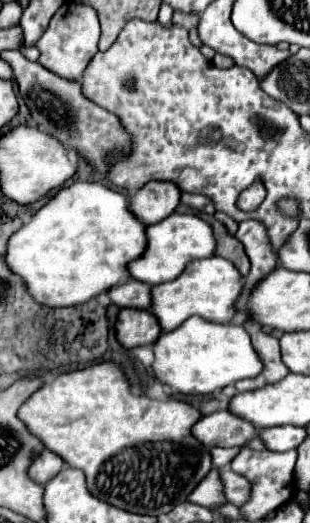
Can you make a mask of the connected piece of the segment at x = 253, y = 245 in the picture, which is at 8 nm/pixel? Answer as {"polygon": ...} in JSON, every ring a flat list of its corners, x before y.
{"polygon":[[254,220,240,222,236,238,244,244,246,254,252,262,252,270,250,270,250,274,246,278,246,286,244,286,246,290,250,290,250,286,254,286,254,282,262,280,278,264,278,260,276,260,276,254,270,250,264,226,260,222,254,222]]}

